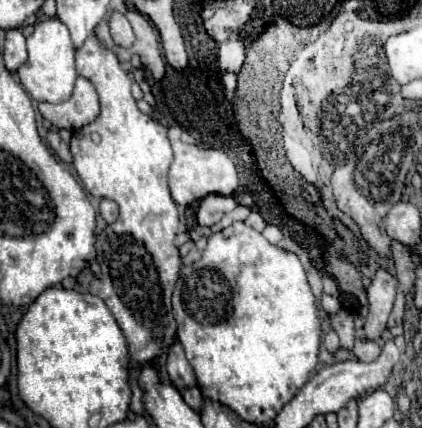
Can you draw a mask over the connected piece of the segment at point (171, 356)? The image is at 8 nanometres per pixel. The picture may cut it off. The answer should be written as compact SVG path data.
M178 340L170 346L170 350L166 354L166 372L168 372L168 376L170 376L170 380L172 380L172 384L176 388L184 388L184 386L194 386L196 384L192 366L186 360L184 348L180 346Z

